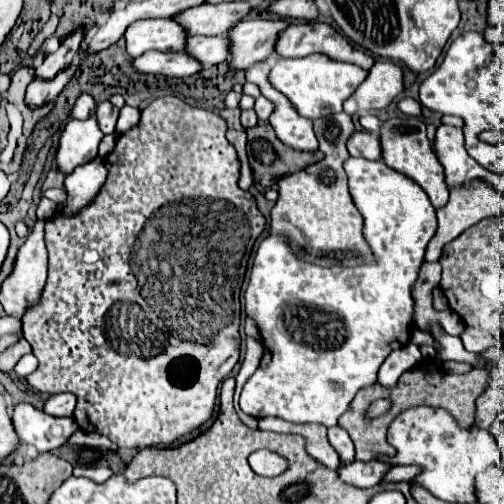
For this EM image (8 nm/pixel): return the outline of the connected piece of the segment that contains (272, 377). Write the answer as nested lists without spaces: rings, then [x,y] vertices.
[[[349,157],[345,161],[345,171],[347,171],[347,177],[349,177],[353,201],[355,201],[359,213],[363,215],[363,237],[365,237],[367,245],[371,247],[375,261],[365,263],[365,265],[359,265],[359,267],[309,267],[309,263],[299,261],[287,249],[287,245],[283,241],[279,241],[277,237],[267,237],[267,239],[261,241],[261,245],[257,249],[257,255],[253,259],[253,269],[251,269],[249,285],[245,289],[245,311],[257,323],[257,327],[259,327],[265,353],[263,353],[263,359],[261,359],[259,369],[245,383],[245,387],[241,391],[241,401],[239,401],[241,411],[247,413],[247,415],[251,415],[251,417],[255,417],[255,419],[273,415],[273,417],[281,417],[281,419],[291,421],[291,423],[321,423],[325,427],[333,427],[333,425],[337,425],[339,417],[349,409],[349,405],[351,405],[353,397],[357,395],[357,391],[363,389],[363,387],[369,387],[369,385],[373,385],[377,381],[377,369],[381,367],[381,363],[385,361],[385,357],[391,351],[401,349],[401,347],[405,347],[409,343],[409,331],[413,329],[413,323],[415,323],[415,303],[413,303],[413,297],[411,297],[411,287],[417,281],[419,269],[421,269],[421,265],[425,261],[425,247],[427,247],[429,239],[433,237],[433,233],[437,229],[435,209],[433,209],[427,193],[421,191],[421,187],[415,181],[411,181],[405,175],[399,175],[397,171],[389,169],[383,161],[369,161],[369,159]]]

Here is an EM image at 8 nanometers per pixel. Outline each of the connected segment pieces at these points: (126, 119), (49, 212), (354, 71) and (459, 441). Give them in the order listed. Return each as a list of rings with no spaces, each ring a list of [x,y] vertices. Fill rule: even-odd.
[[[123,105],[121,111],[119,111],[119,121],[117,121],[117,133],[125,133],[127,129],[131,129],[135,123],[137,123],[137,117],[139,117],[139,109],[135,107],[129,107],[129,105]]]
[[[42,197],[36,210],[37,218],[39,220],[50,218],[54,215],[56,209],[57,209],[56,203],[45,197]]]
[[[315,53],[301,59],[279,59],[269,73],[269,83],[291,101],[297,113],[309,119],[319,119],[333,113],[341,113],[343,101],[353,93],[353,89],[363,81],[363,77],[367,77],[365,69],[359,69],[351,63],[339,63]]]
[[[411,407],[399,413],[387,431],[387,441],[397,449],[395,457],[389,455],[377,455],[377,461],[387,463],[391,467],[395,465],[417,465],[421,467],[421,473],[411,479],[411,485],[419,485],[427,489],[431,495],[453,501],[453,503],[475,503],[475,489],[473,479],[475,473],[497,465],[499,451],[493,435],[481,427],[469,427],[463,429],[457,425],[455,417],[447,413],[445,409],[437,407]],[[425,433],[425,435],[419,435]],[[409,435],[415,439],[409,439]]]

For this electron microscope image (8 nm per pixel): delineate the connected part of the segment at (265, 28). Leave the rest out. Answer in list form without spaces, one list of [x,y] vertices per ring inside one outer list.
[[[243,19],[229,31],[229,67],[243,71],[249,65],[265,59],[275,45],[279,29],[285,29],[289,21],[283,19]]]

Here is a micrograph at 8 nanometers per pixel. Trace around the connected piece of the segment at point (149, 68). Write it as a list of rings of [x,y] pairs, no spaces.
[[[147,51],[135,59],[131,59],[131,67],[137,73],[145,75],[165,75],[165,77],[189,77],[201,71],[201,63],[187,53],[163,53],[163,51]]]

